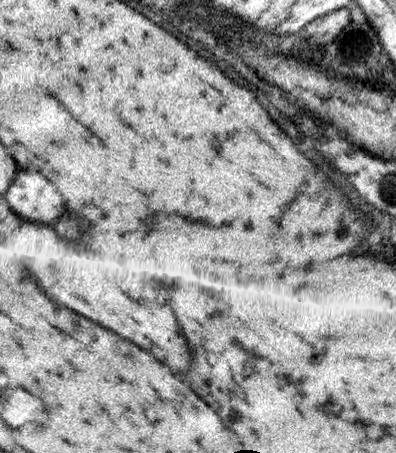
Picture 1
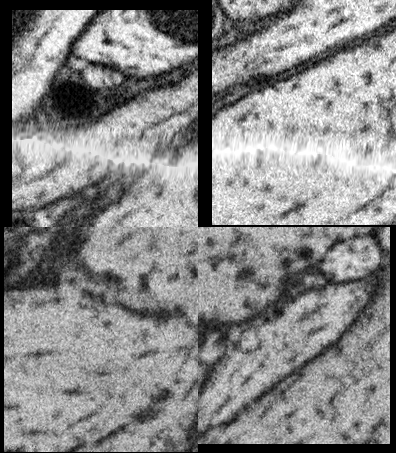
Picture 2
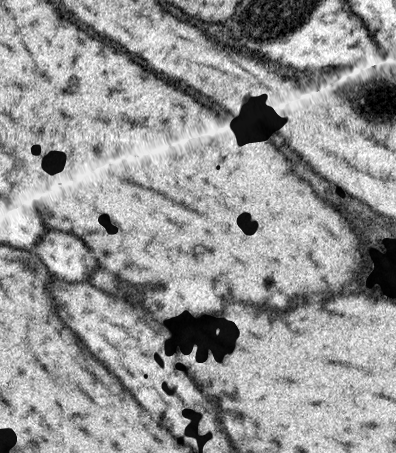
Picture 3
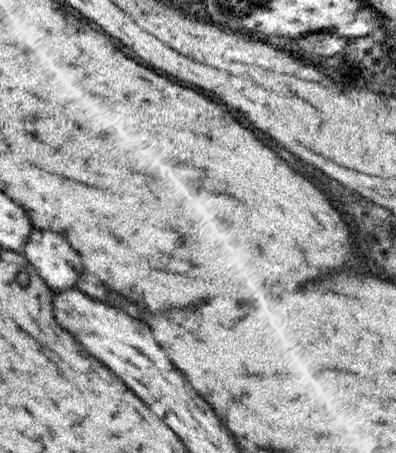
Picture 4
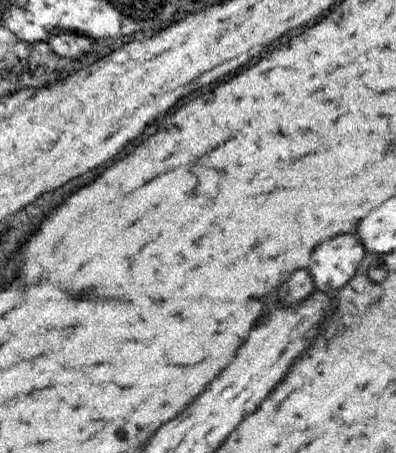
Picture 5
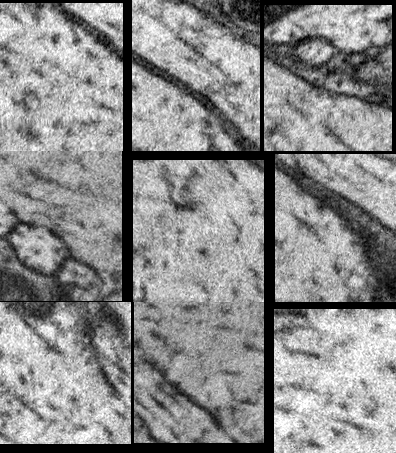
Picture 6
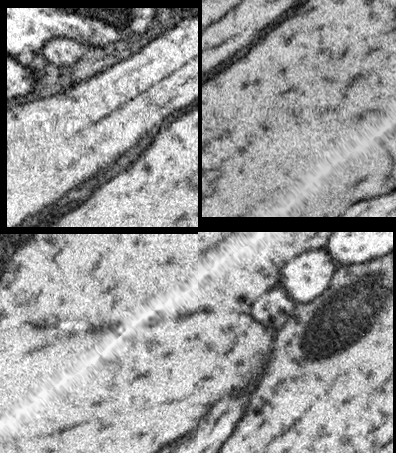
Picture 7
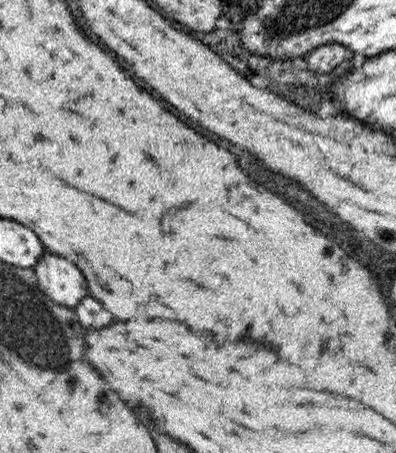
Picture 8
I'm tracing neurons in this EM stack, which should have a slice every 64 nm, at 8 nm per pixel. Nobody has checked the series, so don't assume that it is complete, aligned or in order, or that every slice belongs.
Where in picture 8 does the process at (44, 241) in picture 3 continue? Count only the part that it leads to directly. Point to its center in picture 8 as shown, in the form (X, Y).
(62, 281)

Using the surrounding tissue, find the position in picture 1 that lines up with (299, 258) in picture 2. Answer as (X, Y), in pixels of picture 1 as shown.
(91, 210)

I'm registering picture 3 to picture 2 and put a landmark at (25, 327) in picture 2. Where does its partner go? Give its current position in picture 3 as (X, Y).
(389, 344)

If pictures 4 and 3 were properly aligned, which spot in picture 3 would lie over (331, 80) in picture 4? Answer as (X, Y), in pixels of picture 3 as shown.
(362, 106)

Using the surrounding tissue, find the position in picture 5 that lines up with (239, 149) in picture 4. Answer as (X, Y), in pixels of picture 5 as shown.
(153, 160)

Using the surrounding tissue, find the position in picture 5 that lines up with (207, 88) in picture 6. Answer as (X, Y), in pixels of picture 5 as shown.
(176, 92)

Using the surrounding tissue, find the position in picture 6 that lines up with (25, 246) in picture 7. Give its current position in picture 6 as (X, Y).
(353, 232)

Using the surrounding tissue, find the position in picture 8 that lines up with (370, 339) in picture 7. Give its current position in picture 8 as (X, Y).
(0, 347)

